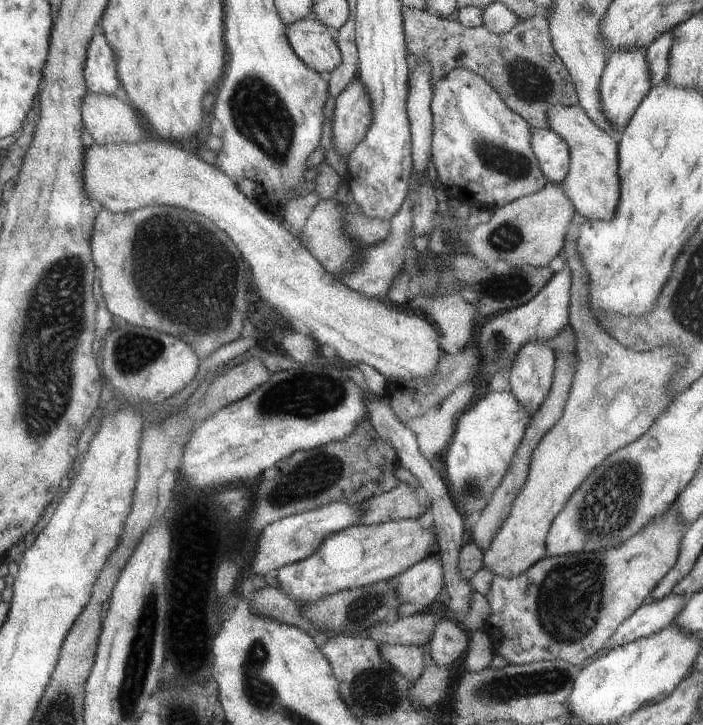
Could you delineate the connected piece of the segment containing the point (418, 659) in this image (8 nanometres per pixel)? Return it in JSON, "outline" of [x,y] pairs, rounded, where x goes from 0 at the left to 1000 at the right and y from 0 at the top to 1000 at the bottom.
{"outline":[[[541,888],[542,905],[582,941],[590,941],[602,932],[612,914],[609,895],[590,890]]]}

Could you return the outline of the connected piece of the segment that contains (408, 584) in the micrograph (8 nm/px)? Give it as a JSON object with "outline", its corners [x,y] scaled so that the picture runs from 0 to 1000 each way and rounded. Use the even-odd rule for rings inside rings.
{"outline":[[[609,768],[566,794],[565,819],[573,833],[593,832],[607,839],[634,811],[633,786],[626,770]]]}

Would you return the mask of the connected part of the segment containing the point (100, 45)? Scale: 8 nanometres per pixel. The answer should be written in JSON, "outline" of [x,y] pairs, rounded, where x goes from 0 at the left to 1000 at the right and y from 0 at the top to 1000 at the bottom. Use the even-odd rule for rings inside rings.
{"outline":[[[142,41],[132,50],[132,61],[127,61],[119,101],[127,128],[174,131],[164,69]]]}

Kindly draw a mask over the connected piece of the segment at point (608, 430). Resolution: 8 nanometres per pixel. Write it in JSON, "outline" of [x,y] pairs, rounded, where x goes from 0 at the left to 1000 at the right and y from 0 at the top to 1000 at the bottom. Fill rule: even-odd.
{"outline":[[[818,331],[805,337],[804,349],[807,370],[812,372],[812,397],[809,397],[809,430],[807,450],[814,451],[818,462],[817,487],[819,509],[811,530],[807,552],[798,570],[798,577],[770,601],[770,610],[757,626],[750,665],[727,699],[724,714],[704,739],[698,756],[688,761],[688,781],[703,794],[735,797],[747,792],[757,781],[775,768],[775,739],[780,737],[781,723],[792,706],[801,703],[804,692],[814,684],[815,677],[844,648],[859,637],[861,632],[879,618],[886,618],[906,604],[912,604],[920,590],[932,582],[957,546],[952,542],[952,524],[974,505],[974,494],[957,477],[940,477],[920,486],[903,486],[868,466],[838,428],[838,383],[835,372],[829,370],[824,350],[818,345]]]}

